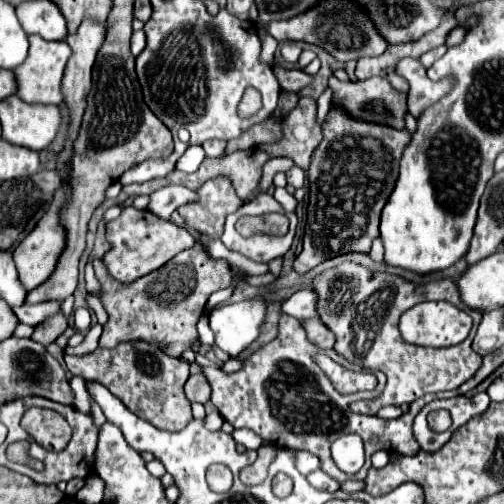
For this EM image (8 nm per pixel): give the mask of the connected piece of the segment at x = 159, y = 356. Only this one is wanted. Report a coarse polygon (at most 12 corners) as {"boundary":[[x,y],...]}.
{"boundary":[[144,341],[64,355],[72,375],[108,387],[138,417],[192,421],[190,365]]}

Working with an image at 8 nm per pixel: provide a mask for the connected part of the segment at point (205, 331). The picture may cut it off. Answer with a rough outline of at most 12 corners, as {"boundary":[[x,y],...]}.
{"boundary":[[208,313],[200,317],[198,327],[200,343],[212,347],[214,333],[208,325]]}

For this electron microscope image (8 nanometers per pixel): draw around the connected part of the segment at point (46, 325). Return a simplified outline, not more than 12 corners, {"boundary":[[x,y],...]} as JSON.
{"boundary":[[62,311],[34,327],[30,339],[46,347],[68,327]]}

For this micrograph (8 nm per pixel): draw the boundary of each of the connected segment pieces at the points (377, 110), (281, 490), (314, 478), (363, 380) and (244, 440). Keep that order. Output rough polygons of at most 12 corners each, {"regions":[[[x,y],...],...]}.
{"regions":[[[330,77],[352,117],[404,127],[408,95],[384,77]],[[284,473],[272,479],[276,497],[286,497],[292,491],[292,479]],[[312,471],[308,483],[322,491],[338,491],[340,483],[324,471]],[[326,355],[316,363],[340,393],[376,387],[368,371],[348,371]],[[236,429],[234,441],[246,449],[260,449],[262,437],[250,429]]]}

